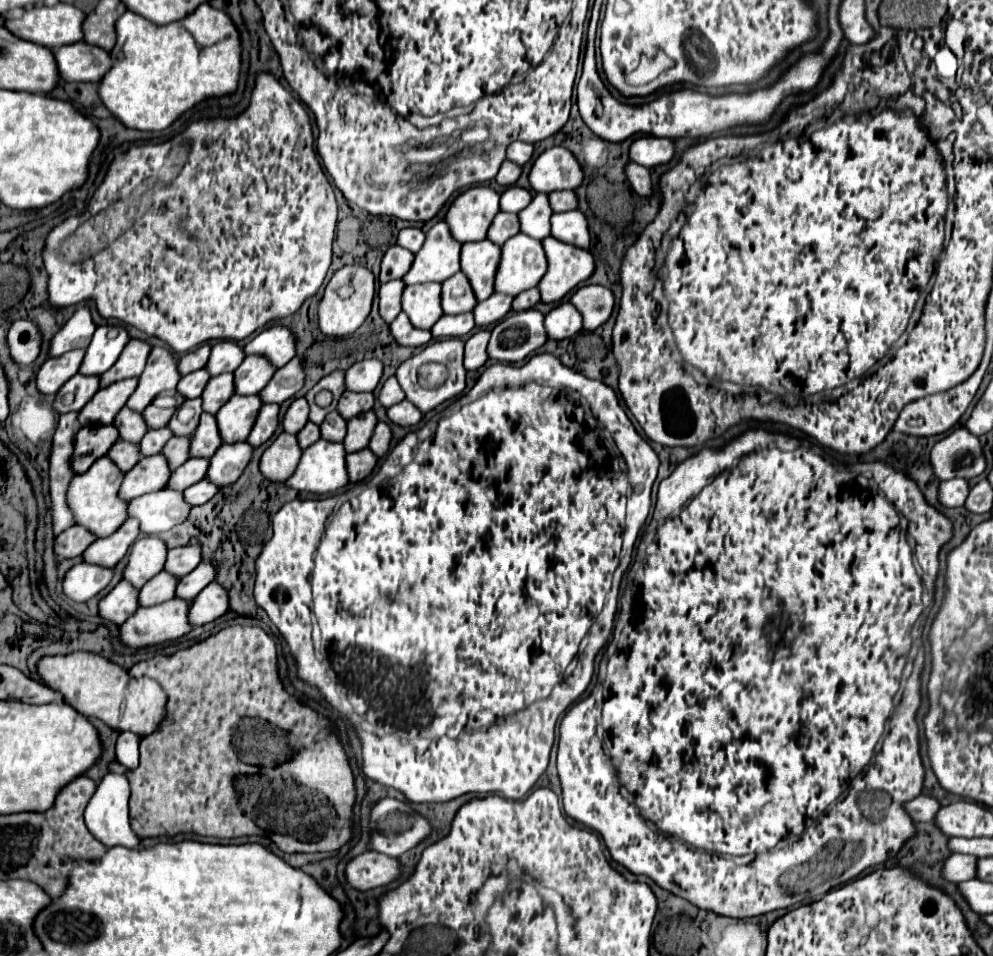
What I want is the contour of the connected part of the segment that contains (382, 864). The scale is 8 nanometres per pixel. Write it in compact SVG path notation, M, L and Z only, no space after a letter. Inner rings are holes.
M366 852L354 858L346 866L346 878L356 890L372 890L378 886L388 886L398 880L402 866L398 858L384 856L382 852Z

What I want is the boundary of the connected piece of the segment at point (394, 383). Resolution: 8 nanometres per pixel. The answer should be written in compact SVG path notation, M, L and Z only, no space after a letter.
M394 376L384 382L384 386L382 386L382 390L380 390L380 396L378 396L378 400L382 402L384 408L390 408L390 406L402 402L404 398L406 398L406 396L404 396L404 390L400 388L400 384L398 384L398 380L396 380Z

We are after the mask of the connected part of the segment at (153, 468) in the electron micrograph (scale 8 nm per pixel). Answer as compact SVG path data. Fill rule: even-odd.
M164 454L146 456L130 472L126 472L120 488L120 498L134 500L136 496L158 492L166 488L170 476L172 476L172 468L168 466Z

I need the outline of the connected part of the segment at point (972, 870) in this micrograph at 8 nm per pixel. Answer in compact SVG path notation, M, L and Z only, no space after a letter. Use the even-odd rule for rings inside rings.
M952 854L942 870L942 876L950 882L964 882L976 878L976 856L964 856L964 854Z

